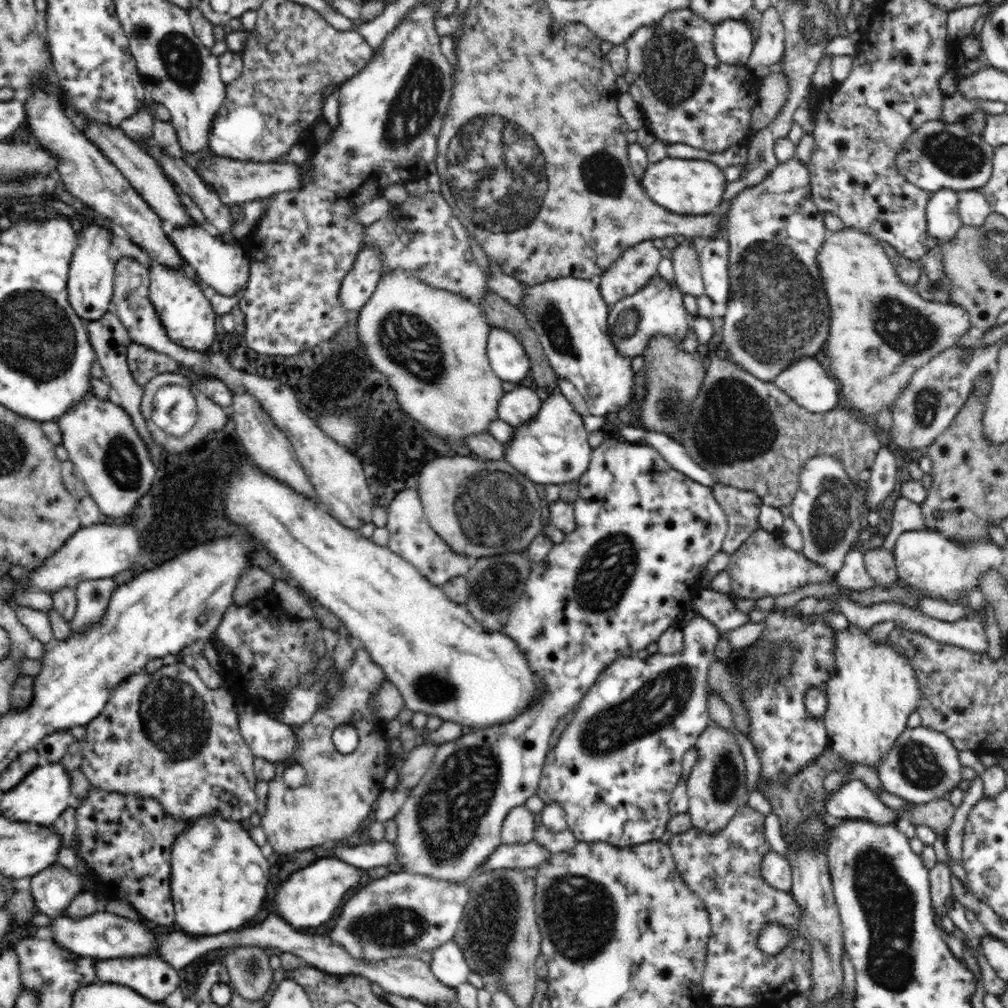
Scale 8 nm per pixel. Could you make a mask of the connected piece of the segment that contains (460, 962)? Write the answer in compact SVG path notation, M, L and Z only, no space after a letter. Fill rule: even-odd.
M456 940L445 943L431 952L433 960L430 964L434 977L446 986L455 988L467 981L470 968L464 952L456 945Z

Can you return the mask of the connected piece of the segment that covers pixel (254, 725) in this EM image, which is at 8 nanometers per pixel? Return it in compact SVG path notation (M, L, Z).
M239 701L236 711L240 735L255 758L263 758L272 763L290 759L298 744L293 727L260 713L245 701Z

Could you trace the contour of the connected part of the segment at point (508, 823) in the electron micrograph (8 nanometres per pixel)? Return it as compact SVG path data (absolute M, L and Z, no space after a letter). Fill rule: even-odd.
M524 804L512 808L504 818L501 840L504 844L526 844L532 842L533 813Z

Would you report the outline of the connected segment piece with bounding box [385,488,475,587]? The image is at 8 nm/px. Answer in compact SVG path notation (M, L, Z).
M406 489L398 493L385 510L388 514L385 528L390 532L388 547L416 567L432 584L442 587L444 582L452 578L469 576L475 560L454 552L430 527L423 512L418 490Z

